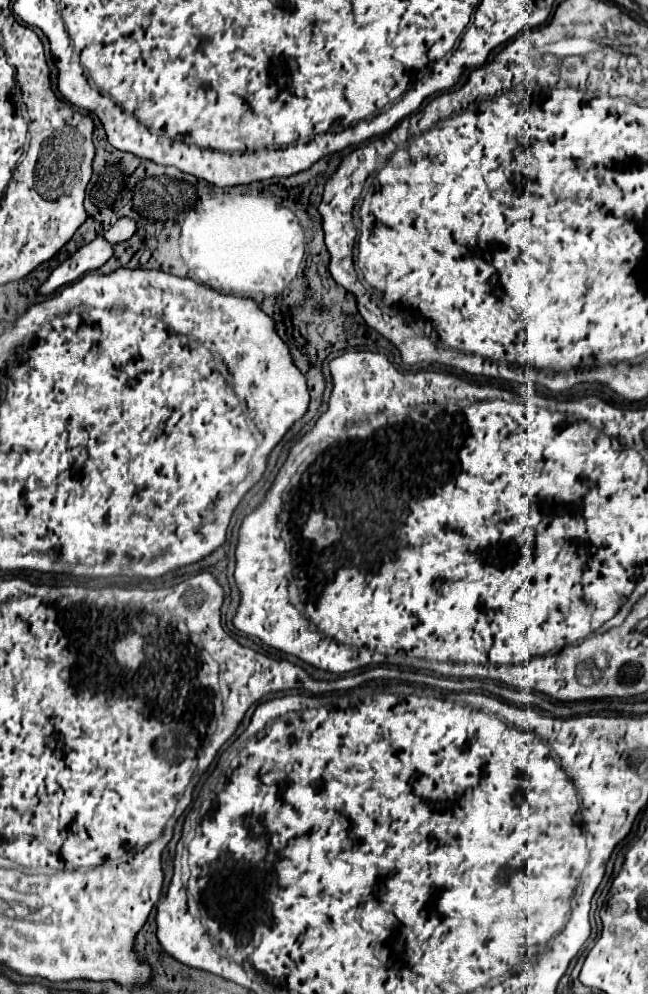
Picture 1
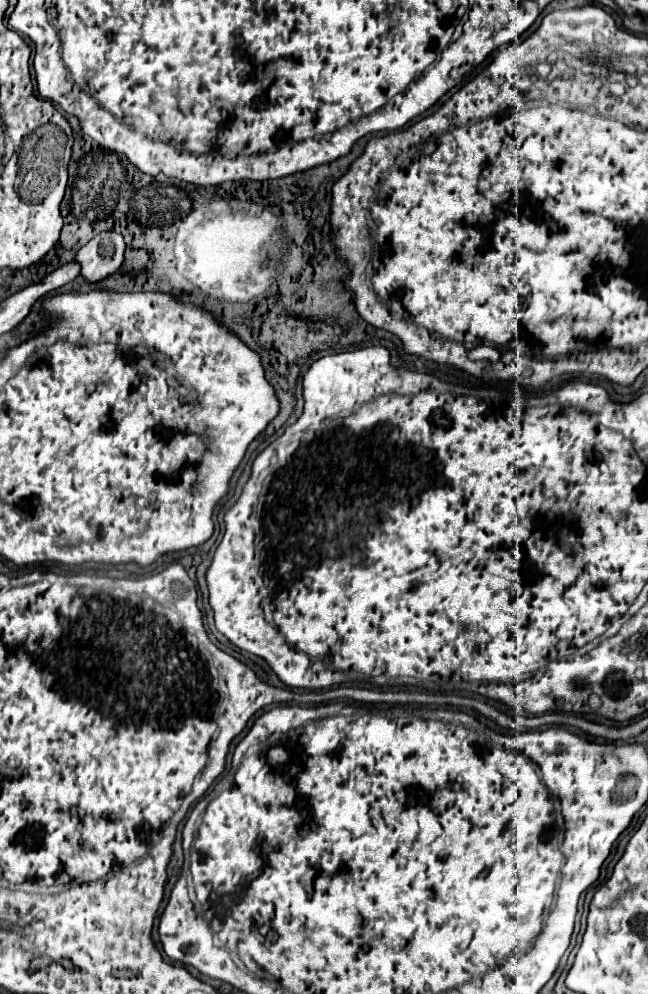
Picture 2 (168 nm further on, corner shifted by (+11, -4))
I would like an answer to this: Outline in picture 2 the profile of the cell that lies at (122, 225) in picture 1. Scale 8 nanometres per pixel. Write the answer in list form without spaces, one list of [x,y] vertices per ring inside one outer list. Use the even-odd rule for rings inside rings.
[[[100,232],[76,252],[86,282],[98,282],[114,274],[124,260],[124,238],[116,232]]]

